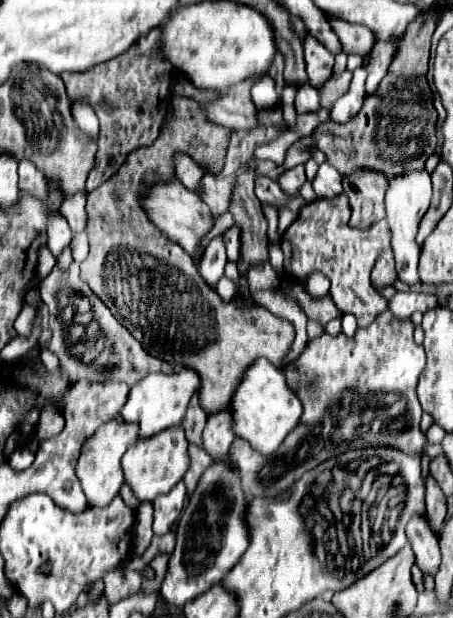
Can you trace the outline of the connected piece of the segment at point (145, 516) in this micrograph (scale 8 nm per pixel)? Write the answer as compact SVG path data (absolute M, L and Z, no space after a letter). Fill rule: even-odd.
M143 502L137 510L137 520L133 524L133 550L137 556L141 556L151 538L153 538L153 530L151 530L151 522L153 522L153 514L151 514L151 502Z

